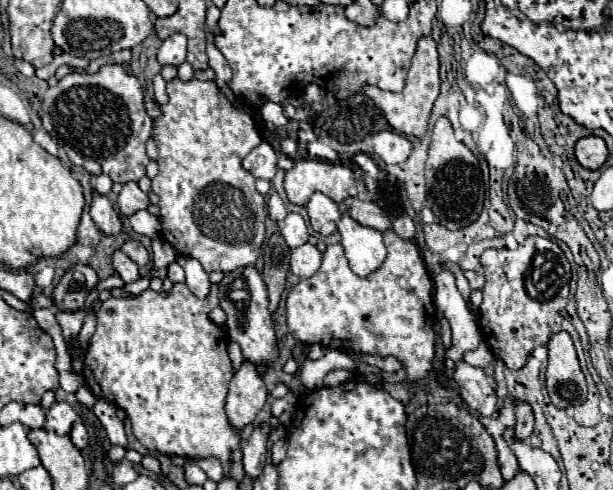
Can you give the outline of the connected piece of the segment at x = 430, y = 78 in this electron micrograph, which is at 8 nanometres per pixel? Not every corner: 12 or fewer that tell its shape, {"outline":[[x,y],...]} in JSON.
{"outline":[[418,40],[402,92],[362,86],[388,124],[422,138],[438,98],[438,50]]}

